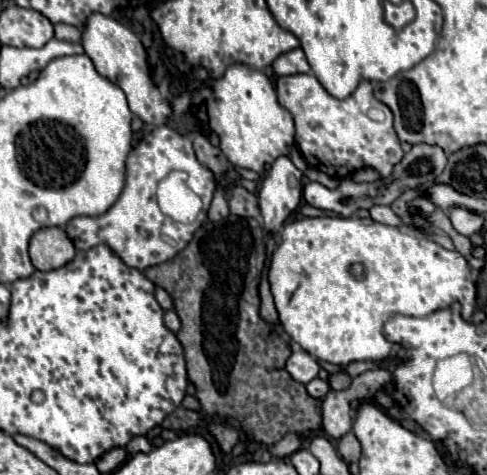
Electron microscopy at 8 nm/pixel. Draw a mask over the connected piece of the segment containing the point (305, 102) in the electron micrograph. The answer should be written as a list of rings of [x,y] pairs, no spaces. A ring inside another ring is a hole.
[[[311,73],[279,77],[275,89],[279,105],[295,119],[295,143],[309,167],[343,181],[363,167],[373,167],[381,177],[389,177],[395,163],[403,159],[405,153],[393,129],[393,113],[385,103],[375,99],[369,81],[363,81],[347,99],[329,95]],[[371,109],[377,109],[377,119],[371,117]]]

